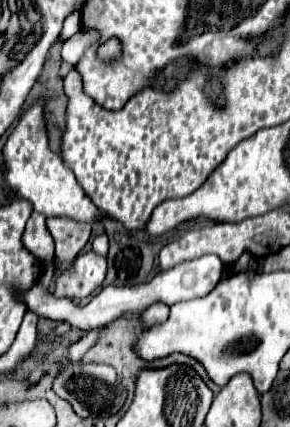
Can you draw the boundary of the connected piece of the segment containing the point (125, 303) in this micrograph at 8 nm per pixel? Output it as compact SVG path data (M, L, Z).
M204 255L204 257L192 259L192 261L180 263L180 265L172 267L172 269L168 269L168 271L160 271L152 281L142 283L142 285L132 285L132 287L106 285L86 305L74 305L70 299L56 299L52 295L46 295L46 291L42 291L40 283L36 283L30 291L26 291L26 295L22 295L22 299L26 299L28 309L34 311L36 315L50 317L54 321L64 321L64 323L68 323L72 327L78 327L82 331L90 331L94 327L100 327L100 325L106 325L106 323L118 319L124 313L144 311L146 307L150 307L156 301L172 305L172 303L178 303L178 301L186 301L186 299L194 299L194 297L200 297L200 295L208 295L220 281L222 273L218 273L218 265L222 267L218 255Z

